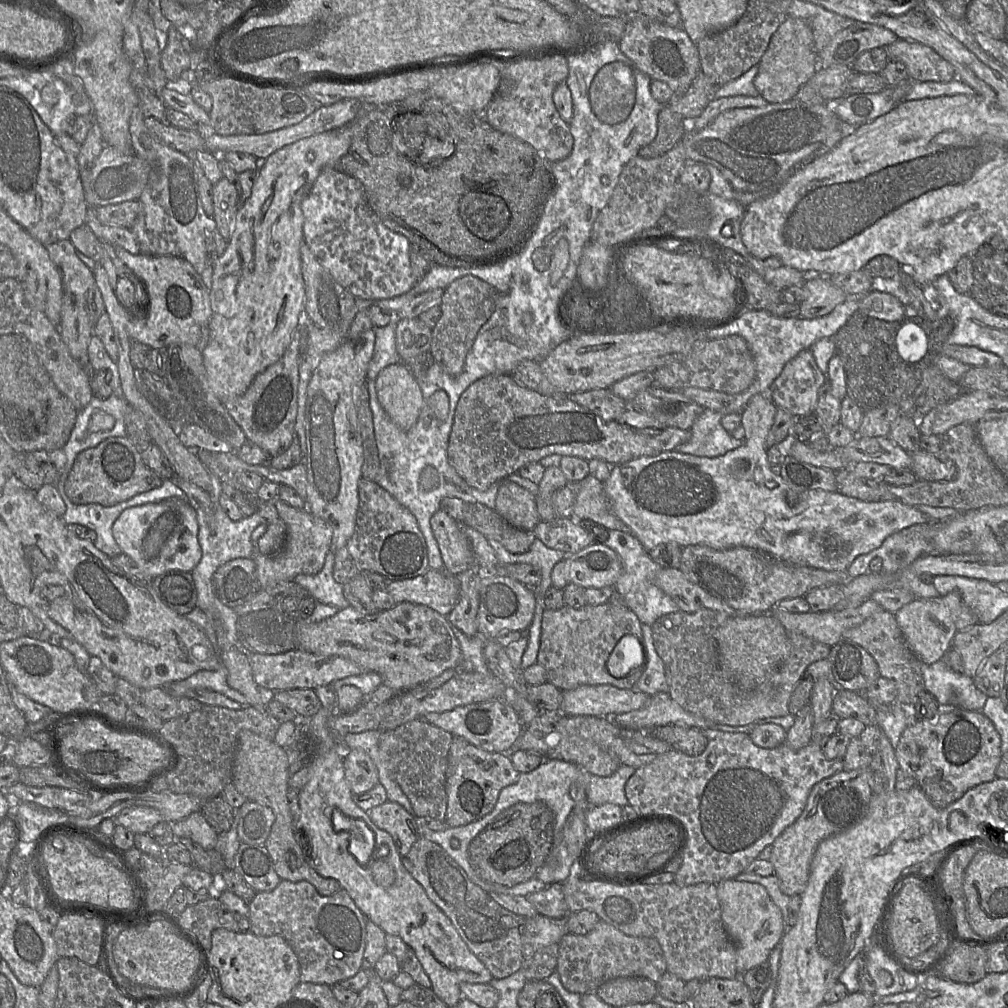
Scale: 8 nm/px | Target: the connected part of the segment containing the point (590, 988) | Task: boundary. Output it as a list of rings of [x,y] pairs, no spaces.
[[[600,920],[587,934],[567,933],[562,937],[555,970],[566,990],[583,995],[595,992],[604,982],[618,977],[643,977],[657,983],[667,972],[667,966],[655,938],[628,936]]]

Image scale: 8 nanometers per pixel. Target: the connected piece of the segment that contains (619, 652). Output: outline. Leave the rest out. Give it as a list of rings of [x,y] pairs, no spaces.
[[[634,635],[623,636],[607,660],[607,669],[616,678],[624,677],[633,669],[644,665],[644,648]]]

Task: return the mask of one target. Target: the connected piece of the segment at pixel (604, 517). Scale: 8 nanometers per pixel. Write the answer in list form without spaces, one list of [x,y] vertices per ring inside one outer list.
[[[589,475],[583,481],[573,484],[576,486],[573,515],[577,520],[590,519],[609,530],[631,532],[613,512],[604,490],[604,482]]]

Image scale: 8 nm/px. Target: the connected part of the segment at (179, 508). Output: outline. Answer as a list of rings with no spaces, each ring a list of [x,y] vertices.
[[[185,499],[128,508],[112,526],[113,537],[122,553],[134,560],[148,579],[174,570],[191,572],[202,556],[198,533],[197,512]]]

